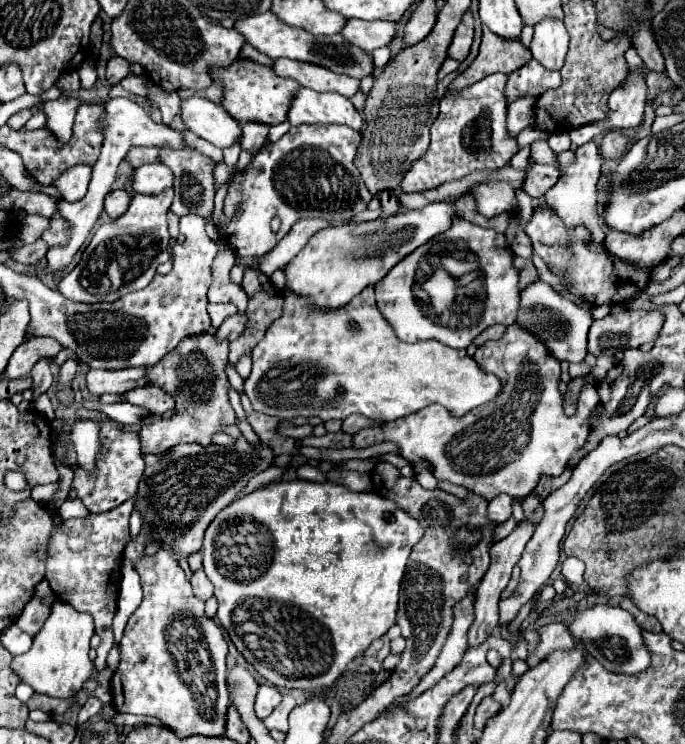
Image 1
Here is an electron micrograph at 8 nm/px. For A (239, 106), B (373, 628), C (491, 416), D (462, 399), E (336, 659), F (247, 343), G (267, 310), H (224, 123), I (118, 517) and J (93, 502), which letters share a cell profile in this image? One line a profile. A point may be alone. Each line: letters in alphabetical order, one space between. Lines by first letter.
A
B E
C
D
F G
H
I
J

